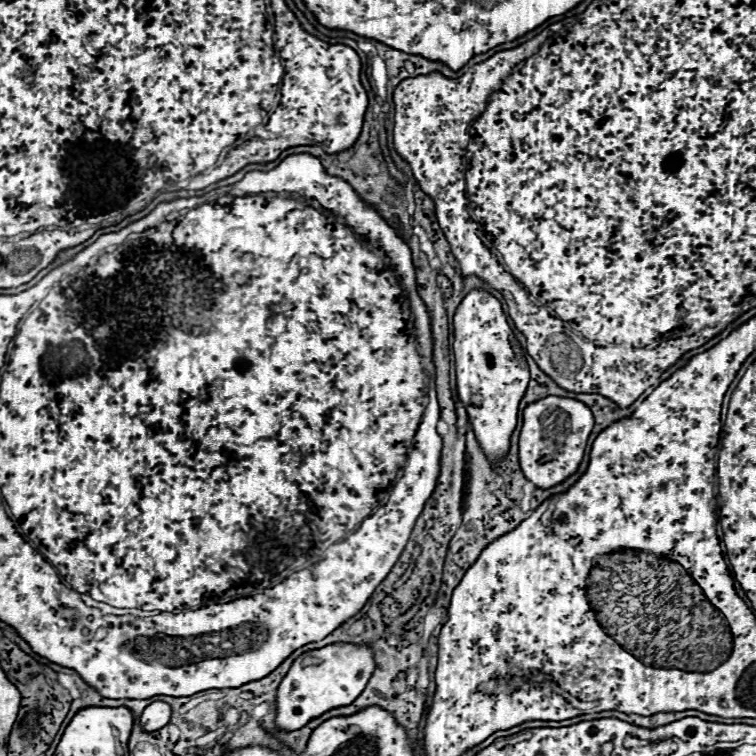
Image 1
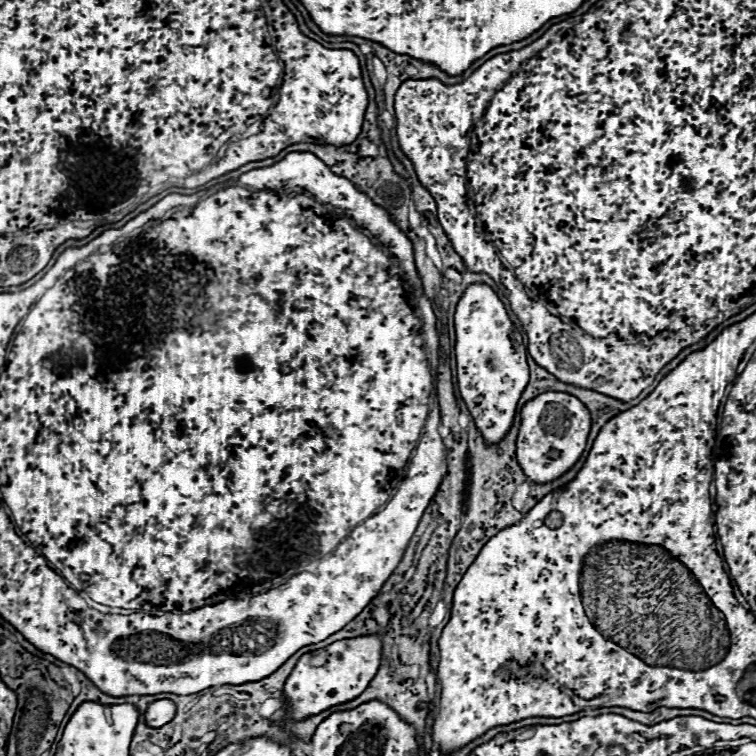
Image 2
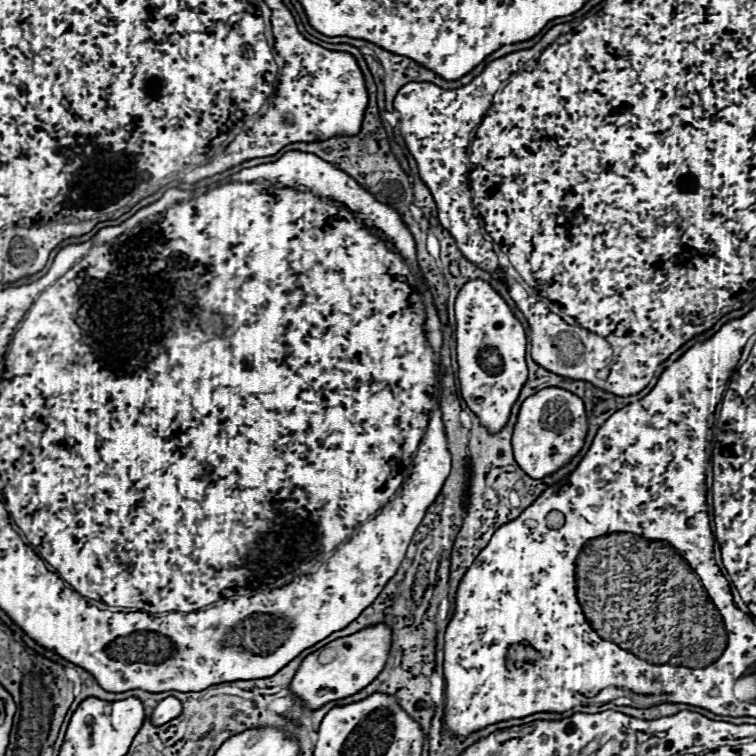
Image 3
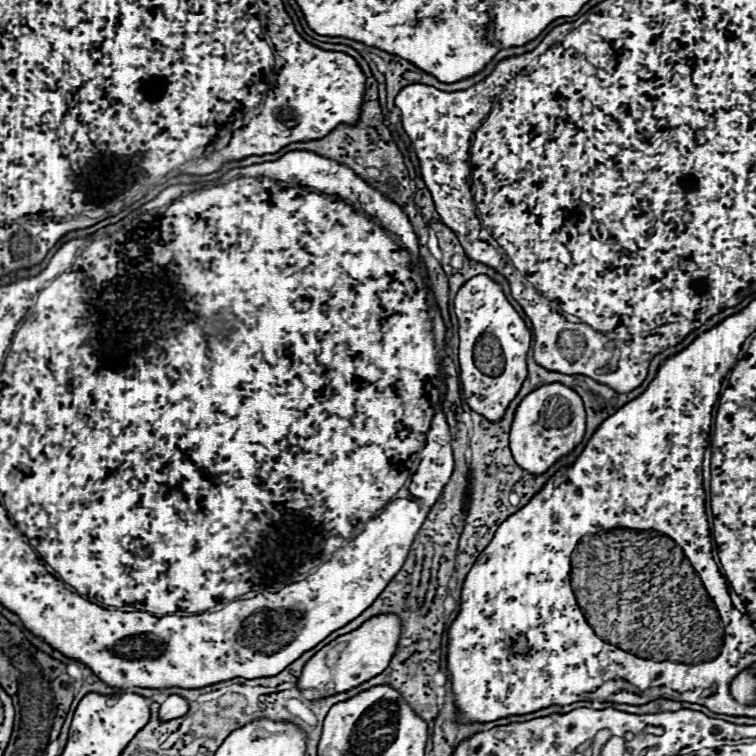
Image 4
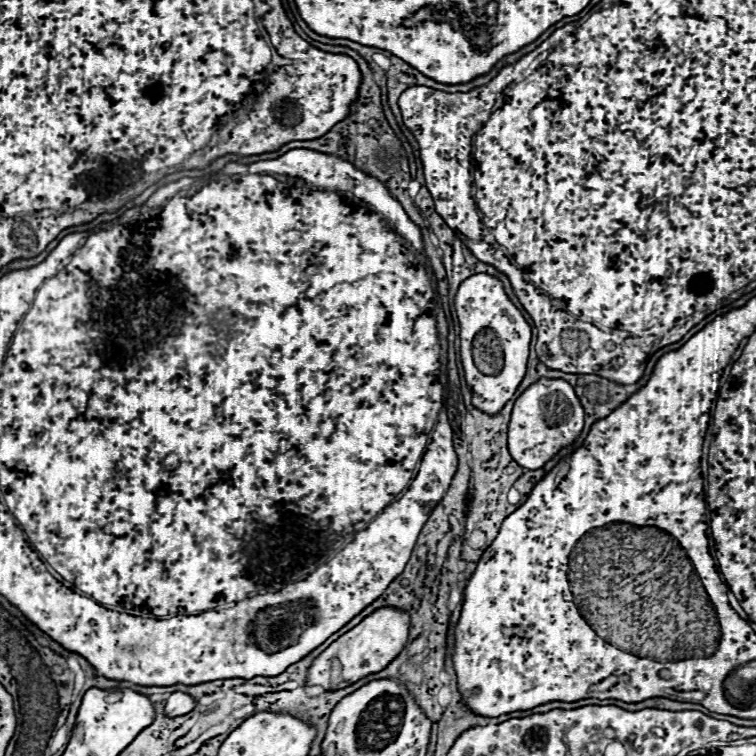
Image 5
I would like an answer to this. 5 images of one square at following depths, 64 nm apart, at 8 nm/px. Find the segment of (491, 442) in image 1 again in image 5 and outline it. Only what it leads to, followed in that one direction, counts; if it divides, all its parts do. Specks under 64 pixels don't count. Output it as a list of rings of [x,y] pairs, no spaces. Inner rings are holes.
[[[486,272],[474,274],[460,284],[458,294],[454,298],[454,308],[456,308],[458,320],[460,320],[460,356],[462,356],[466,382],[472,390],[472,404],[486,414],[496,414],[514,396],[518,384],[522,382],[522,378],[526,374],[526,360],[528,360],[532,328],[526,322],[526,318],[522,316],[522,312],[506,296],[502,282],[496,276],[486,274]],[[484,328],[490,328],[496,334],[496,338],[502,344],[502,352],[504,352],[504,368],[492,376],[482,374],[472,362],[472,340]]]

